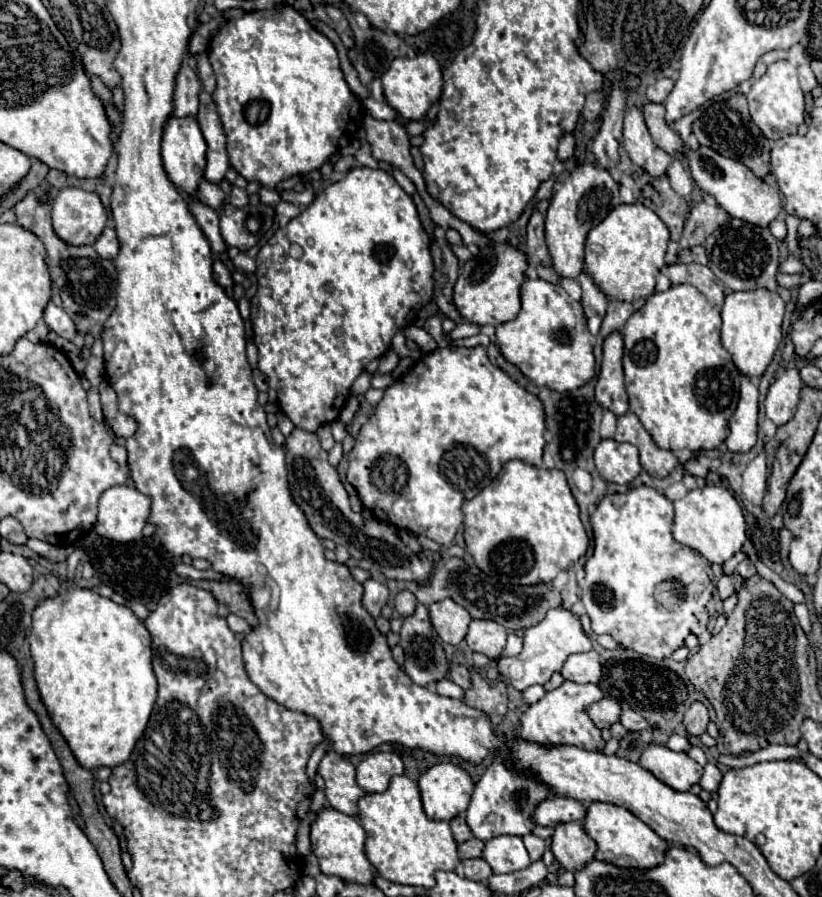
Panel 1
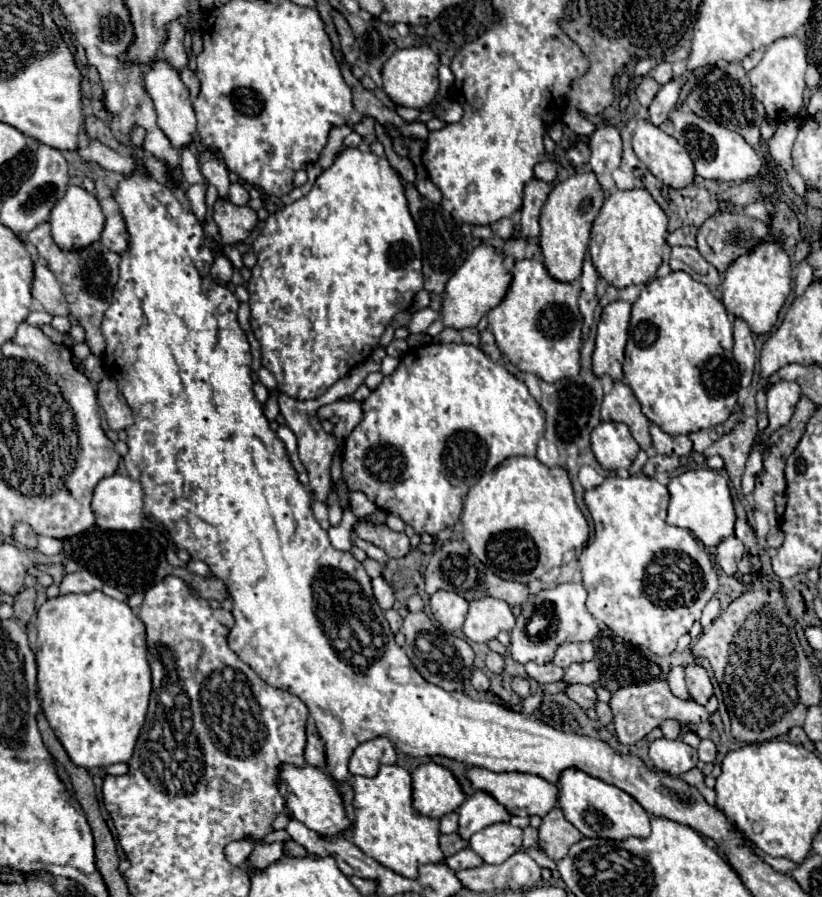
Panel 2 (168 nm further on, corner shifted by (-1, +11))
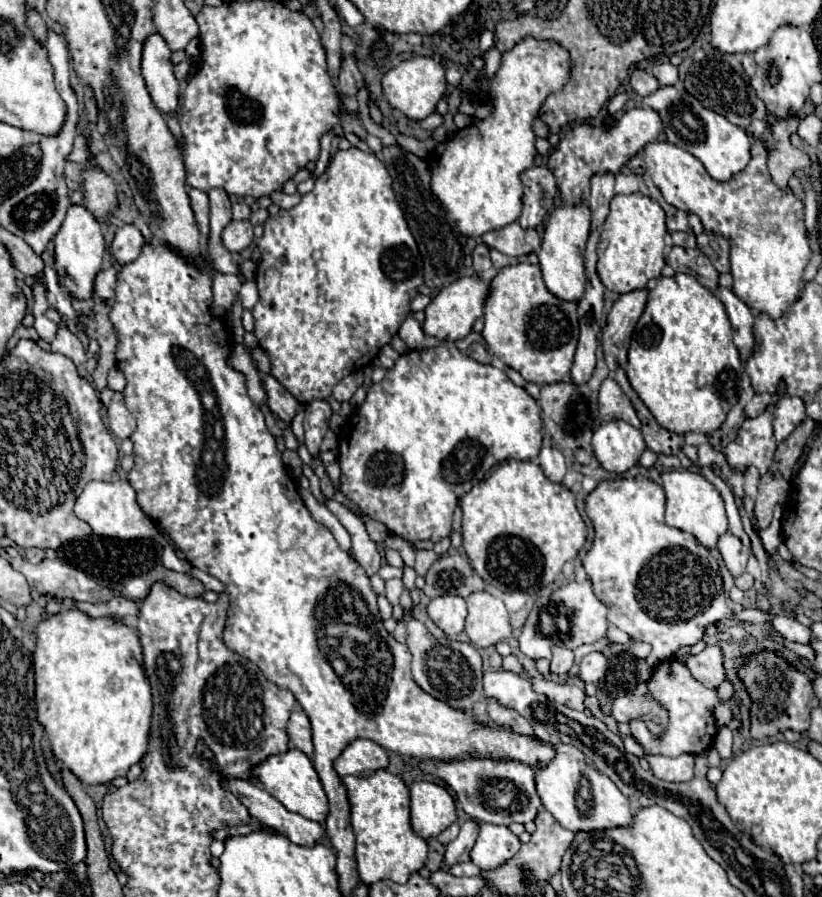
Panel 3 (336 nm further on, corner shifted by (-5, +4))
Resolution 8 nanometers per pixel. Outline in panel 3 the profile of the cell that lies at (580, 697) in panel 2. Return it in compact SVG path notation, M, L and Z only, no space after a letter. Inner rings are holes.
M540 675L532 677L530 683L532 687L536 687L536 691L540 691L542 695L548 695L548 699L560 705L584 711L584 689L578 687L576 683L558 683Z

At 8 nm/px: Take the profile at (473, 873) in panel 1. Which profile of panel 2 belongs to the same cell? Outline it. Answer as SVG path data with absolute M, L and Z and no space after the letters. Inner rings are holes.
M464 848L460 852L456 852L454 856L450 856L446 860L446 864L452 868L452 870L466 870L466 868L478 868L484 864L484 860L472 852L472 848Z

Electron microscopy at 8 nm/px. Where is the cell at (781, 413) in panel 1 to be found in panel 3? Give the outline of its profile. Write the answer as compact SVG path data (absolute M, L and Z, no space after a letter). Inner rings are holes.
M784 397L778 401L774 411L774 437L784 441L802 421L806 419L806 409L800 397Z

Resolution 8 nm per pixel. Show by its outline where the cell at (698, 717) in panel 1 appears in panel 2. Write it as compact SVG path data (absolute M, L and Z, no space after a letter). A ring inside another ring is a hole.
M696 664L686 668L686 686L688 686L692 700L696 700L696 704L700 704L700 706L706 706L708 698L714 694L708 672Z

